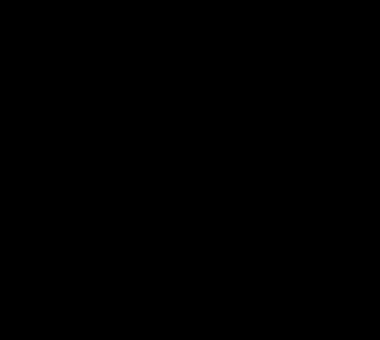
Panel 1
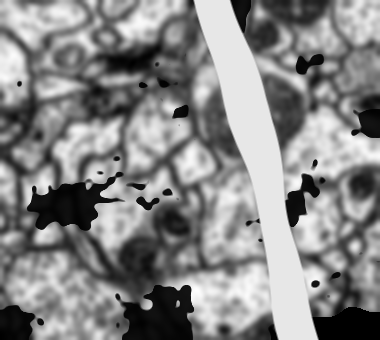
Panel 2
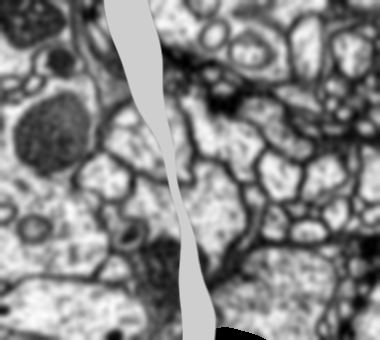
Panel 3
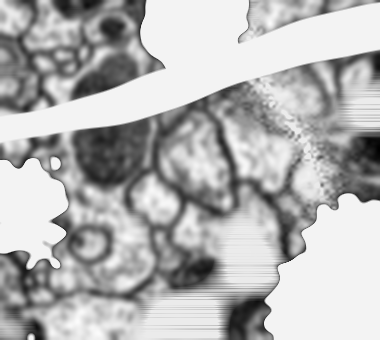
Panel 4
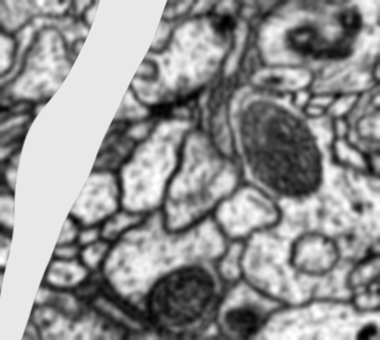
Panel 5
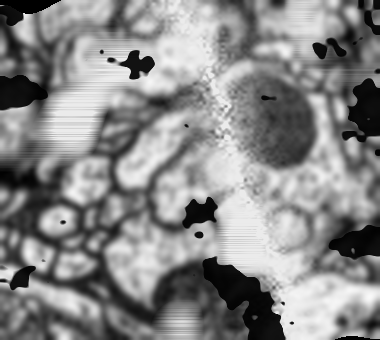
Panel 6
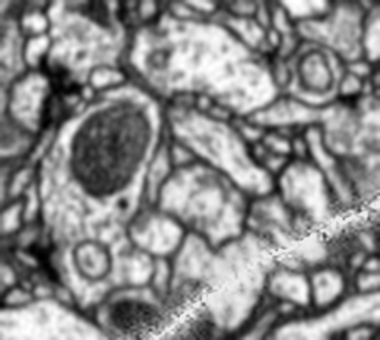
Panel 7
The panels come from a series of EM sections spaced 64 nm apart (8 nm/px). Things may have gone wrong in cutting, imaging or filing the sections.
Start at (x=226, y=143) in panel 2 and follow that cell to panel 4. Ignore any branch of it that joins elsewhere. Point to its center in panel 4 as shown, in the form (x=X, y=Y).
(x=97, y=148)

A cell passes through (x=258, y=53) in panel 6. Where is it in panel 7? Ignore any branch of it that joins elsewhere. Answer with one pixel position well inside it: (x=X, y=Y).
(x=100, y=79)

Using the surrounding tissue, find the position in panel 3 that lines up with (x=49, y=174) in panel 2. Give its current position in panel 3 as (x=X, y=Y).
(x=271, y=172)

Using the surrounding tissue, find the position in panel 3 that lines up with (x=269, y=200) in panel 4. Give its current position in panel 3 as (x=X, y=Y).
(x=233, y=181)

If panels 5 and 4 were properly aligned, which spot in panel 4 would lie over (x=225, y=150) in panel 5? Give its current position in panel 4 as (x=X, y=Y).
(x=166, y=134)

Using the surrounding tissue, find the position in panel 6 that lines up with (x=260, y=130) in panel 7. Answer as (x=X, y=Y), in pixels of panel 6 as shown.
(x=132, y=116)

